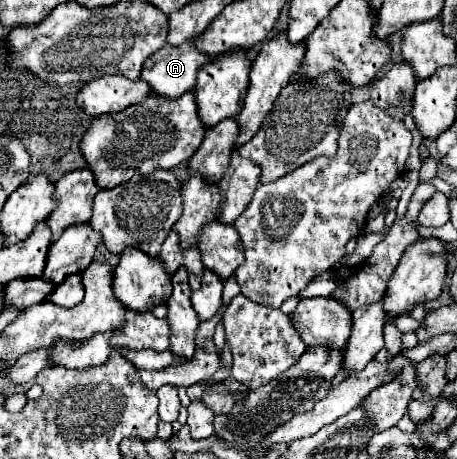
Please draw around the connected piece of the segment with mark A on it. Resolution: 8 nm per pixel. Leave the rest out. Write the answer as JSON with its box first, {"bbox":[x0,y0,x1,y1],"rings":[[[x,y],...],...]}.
{"bbox":[141,41,209,99],"rings":[[[193,41],[179,47],[165,45],[143,63],[141,79],[147,81],[153,95],[179,99],[195,87],[197,71],[205,63],[209,63],[209,59],[195,49]]]}

